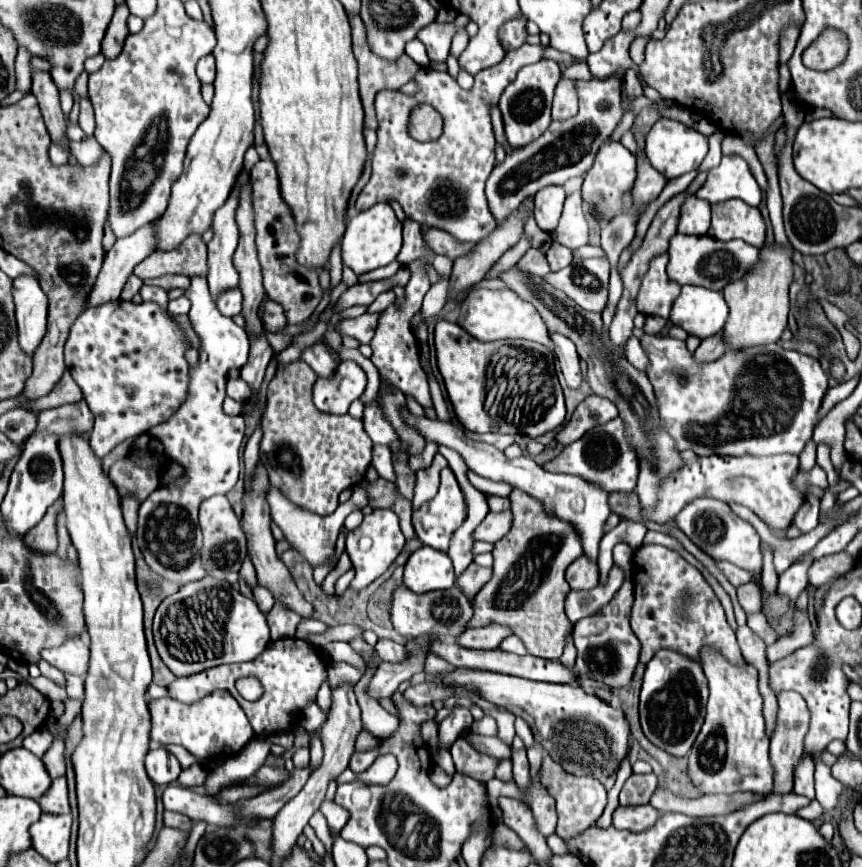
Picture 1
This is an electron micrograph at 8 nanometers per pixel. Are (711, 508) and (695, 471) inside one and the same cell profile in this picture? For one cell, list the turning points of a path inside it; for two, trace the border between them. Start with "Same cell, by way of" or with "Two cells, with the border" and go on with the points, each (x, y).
Two cells, with the border (682, 510), (683, 507), (687, 506), (687, 503), (703, 497), (712, 497), (713, 499), (719, 499), (720, 502), (729, 504)

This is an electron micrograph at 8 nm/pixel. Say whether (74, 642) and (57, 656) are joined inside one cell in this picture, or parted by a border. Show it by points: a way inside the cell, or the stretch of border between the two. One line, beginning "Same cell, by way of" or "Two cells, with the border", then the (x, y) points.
Same cell, by way of (66, 651)

